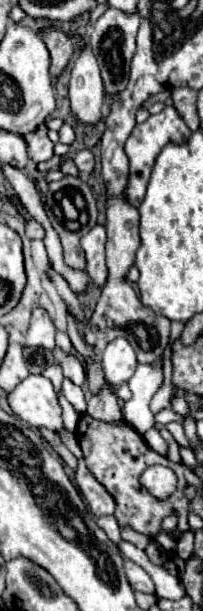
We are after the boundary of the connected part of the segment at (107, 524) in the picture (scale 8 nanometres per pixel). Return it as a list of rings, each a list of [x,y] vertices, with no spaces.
[[[100,516],[100,518],[96,520],[96,524],[108,534],[108,538],[110,538],[114,544],[118,544],[118,540],[120,540],[122,536],[120,536],[120,528],[118,528],[118,522],[114,520],[114,516]]]

